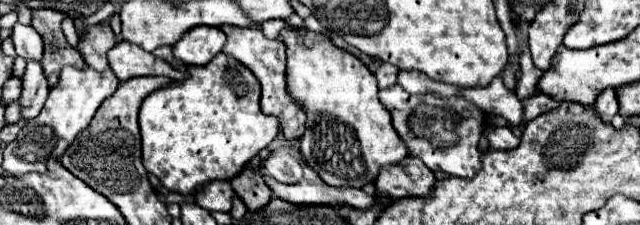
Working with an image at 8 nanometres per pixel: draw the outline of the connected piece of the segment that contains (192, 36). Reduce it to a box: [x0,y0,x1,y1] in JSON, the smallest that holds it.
[174,27,224,65]

